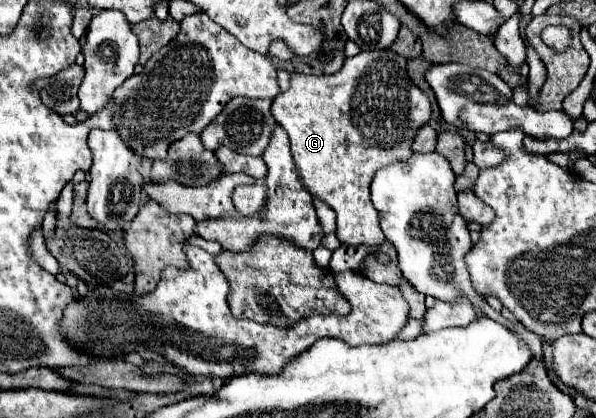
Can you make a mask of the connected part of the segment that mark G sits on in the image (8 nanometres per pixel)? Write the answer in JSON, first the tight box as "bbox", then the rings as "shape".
{"bbox":[272,52,430,246],"shape":[[[360,52],[344,60],[344,66],[332,76],[306,76],[292,74],[288,92],[276,96],[272,102],[274,120],[288,132],[292,142],[292,156],[298,166],[300,178],[312,196],[318,196],[338,216],[336,236],[342,244],[378,246],[384,242],[380,218],[374,216],[370,202],[370,182],[374,174],[394,162],[408,160],[416,132],[430,120],[430,102],[406,74],[406,60],[392,56],[392,52]]]}

